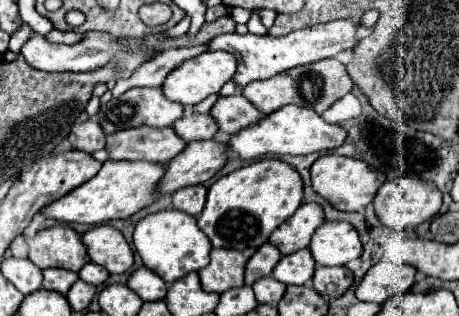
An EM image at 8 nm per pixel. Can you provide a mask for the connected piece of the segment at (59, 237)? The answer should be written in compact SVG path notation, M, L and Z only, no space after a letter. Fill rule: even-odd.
M67 225L43 229L35 237L27 239L27 245L29 259L39 269L63 267L77 273L85 263L91 261L81 235Z

